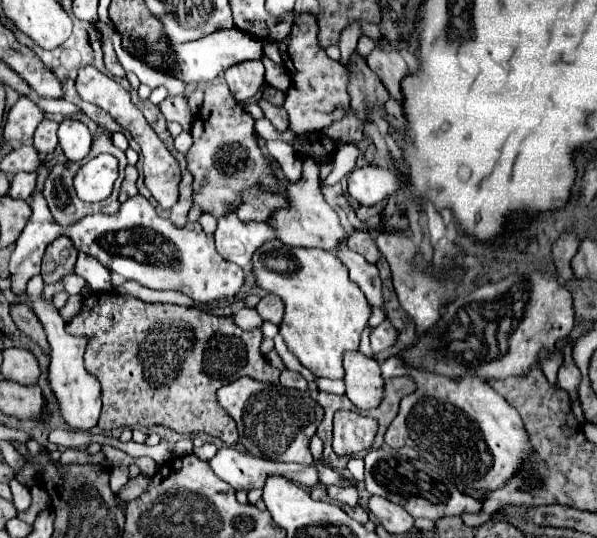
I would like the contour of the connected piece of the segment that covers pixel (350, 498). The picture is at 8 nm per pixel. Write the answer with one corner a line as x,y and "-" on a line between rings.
331,485
331,487
327,487
327,493
329,493
331,499
341,501
349,507
357,505
357,489
355,487
335,487
335,485

